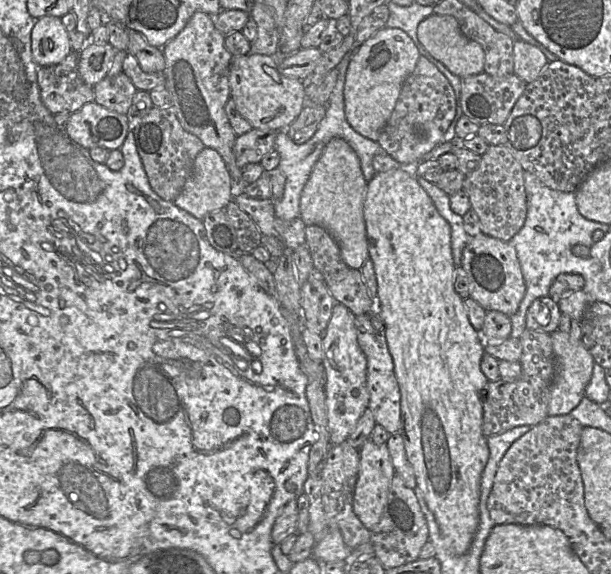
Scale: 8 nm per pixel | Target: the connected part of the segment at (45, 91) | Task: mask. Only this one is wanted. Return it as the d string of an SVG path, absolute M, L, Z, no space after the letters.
M72 51L62 62L38 67L38 86L41 101L51 114L74 113L94 101L93 87L84 82L78 71L79 52Z

